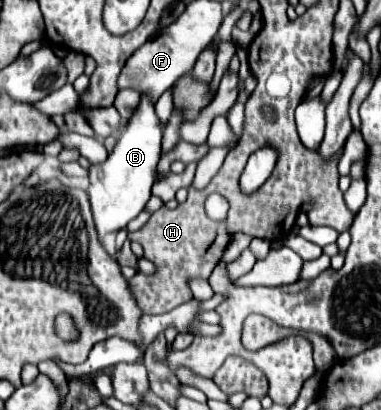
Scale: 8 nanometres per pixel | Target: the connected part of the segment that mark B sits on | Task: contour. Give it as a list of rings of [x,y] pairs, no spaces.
[[[146,93],[140,99],[140,105],[136,109],[136,115],[130,117],[124,133],[114,145],[114,151],[108,155],[104,163],[90,165],[88,169],[88,197],[96,221],[98,235],[104,237],[106,233],[120,231],[140,215],[144,205],[150,199],[150,189],[156,181],[156,167],[160,161],[160,141],[162,141],[162,127],[160,119],[156,115],[152,97]]]

